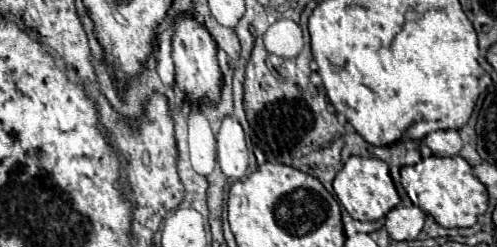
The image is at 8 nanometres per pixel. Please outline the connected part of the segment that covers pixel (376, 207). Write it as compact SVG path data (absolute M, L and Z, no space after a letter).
M351 156L345 162L343 170L335 176L333 190L335 190L341 206L355 220L379 220L399 204L399 194L395 190L395 184L391 180L391 176L389 176L389 168L379 158Z

